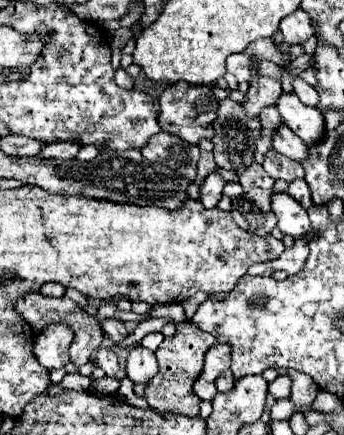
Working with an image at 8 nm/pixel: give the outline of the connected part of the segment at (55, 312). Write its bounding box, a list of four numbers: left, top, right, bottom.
[18,292,102,366]

